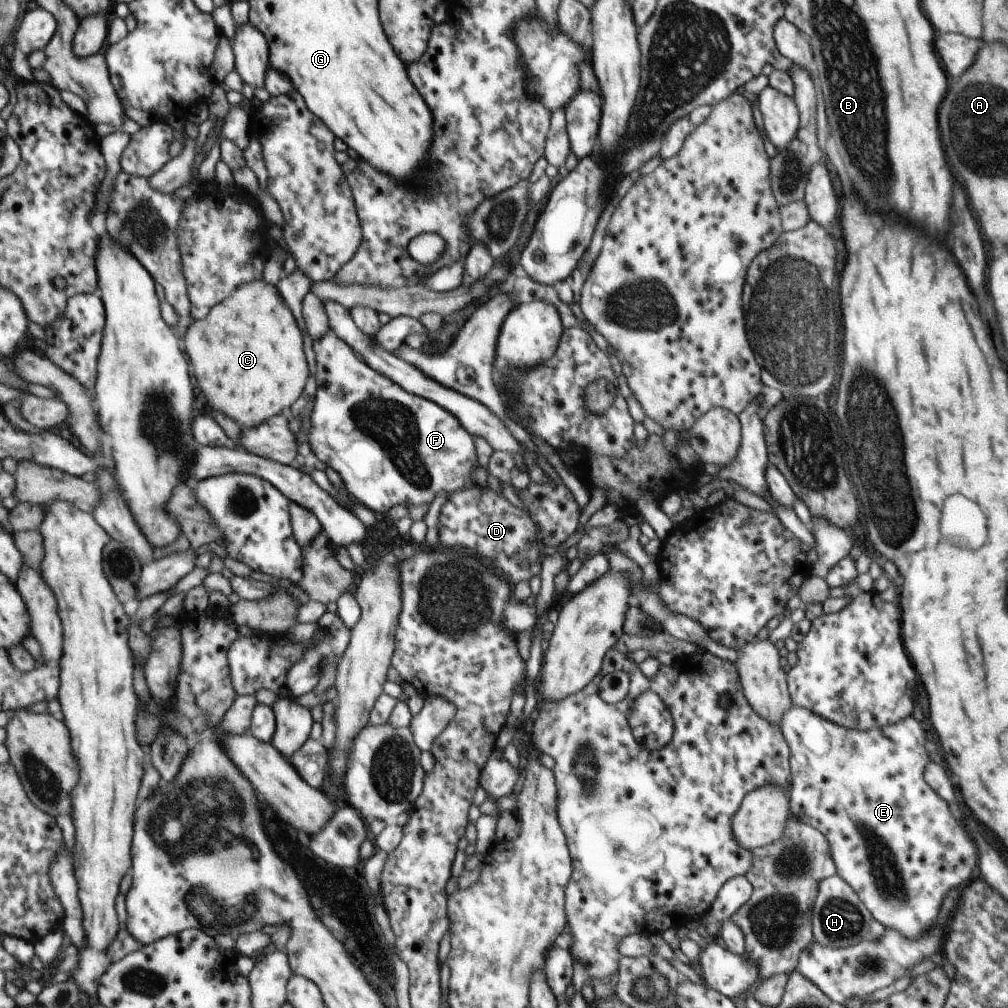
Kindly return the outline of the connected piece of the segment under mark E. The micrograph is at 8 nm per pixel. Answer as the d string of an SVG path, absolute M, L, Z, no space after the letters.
M791 706L779 724L791 742L790 814L810 824L827 838L837 875L857 894L872 918L885 929L898 931L917 941L930 932L938 920L948 891L963 886L977 864L975 846L948 812L947 802L927 786L923 766L927 765L925 736L921 726L907 718L899 726L861 732L845 729L803 707Z

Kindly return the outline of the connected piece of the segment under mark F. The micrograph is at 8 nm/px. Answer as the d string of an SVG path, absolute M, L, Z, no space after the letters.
M331 329L322 339L313 341L313 350L316 358L316 374L317 391L314 399L314 407L311 411L311 428L309 429L309 440L311 450L325 465L330 468L330 471L335 471L341 475L343 486L345 486L349 496L354 502L362 505L369 510L379 513L387 513L387 510L395 504L429 504L437 492L452 493L454 490L470 487L476 484L472 480L471 469L477 465L476 450L472 436L466 431L461 423L445 408L440 407L438 403L431 402L430 399L411 396L411 393L404 391L398 383L394 383L388 379L386 375L382 375L374 368L360 362L353 354L353 350L347 343L339 338L339 335Z

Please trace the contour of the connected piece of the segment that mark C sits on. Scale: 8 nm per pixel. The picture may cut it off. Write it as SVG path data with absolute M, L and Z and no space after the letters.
M263 279L242 284L226 301L215 305L207 318L196 319L187 331L184 344L193 374L199 378L209 404L235 420L240 428L262 425L285 408L291 408L309 380L303 332L280 290Z

